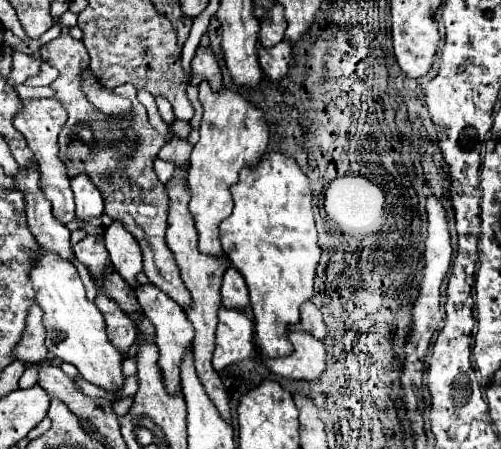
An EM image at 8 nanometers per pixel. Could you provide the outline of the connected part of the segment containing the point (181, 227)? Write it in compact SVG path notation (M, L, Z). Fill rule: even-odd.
M138 91L138 101L144 105L148 113L150 125L160 131L162 135L168 137L168 145L158 153L160 159L164 161L172 161L176 165L176 171L174 171L174 177L166 183L166 191L168 191L168 197L170 197L170 203L168 203L168 229L166 229L166 243L170 247L170 251L174 253L176 261L178 261L178 267L180 267L180 273L182 273L182 279L184 279L184 285L188 287L188 291L192 293L192 307L186 309L186 315L188 319L192 321L194 325L194 331L196 331L196 337L192 341L192 353L194 353L194 359L196 359L196 373L208 393L208 397L214 401L214 405L218 405L218 411L222 413L222 417L226 421L230 421L230 407L228 407L228 397L226 397L226 391L224 391L224 385L218 377L218 373L214 371L212 367L212 353L214 353L214 333L216 333L216 325L218 325L218 309L222 305L222 297L220 297L220 285L222 285L222 275L224 271L228 269L230 265L230 259L226 255L220 255L220 257L214 257L214 255L204 255L198 251L198 233L196 233L196 227L194 227L194 217L188 209L188 201L190 201L190 189L188 189L188 181L184 177L184 169L190 167L190 151L192 151L192 145L186 141L186 139L178 139L176 135L170 133L168 124L160 117L156 105L156 97L148 91Z

